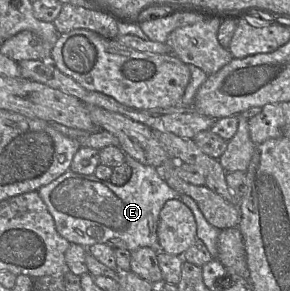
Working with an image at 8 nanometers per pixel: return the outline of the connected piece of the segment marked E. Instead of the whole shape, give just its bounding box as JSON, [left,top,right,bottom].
[38,154,221,259]

